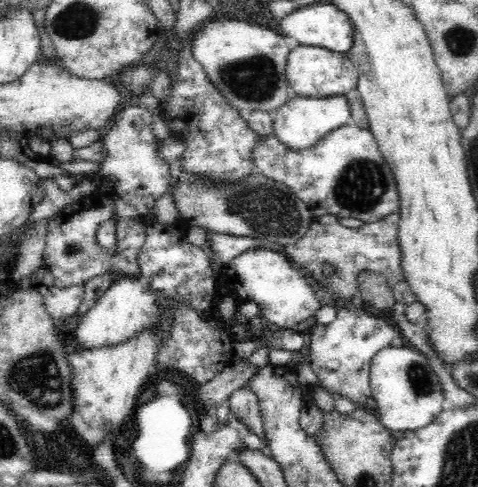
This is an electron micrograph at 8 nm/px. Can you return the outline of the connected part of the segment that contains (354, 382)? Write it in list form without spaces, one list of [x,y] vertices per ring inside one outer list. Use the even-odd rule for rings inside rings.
[[[337,307],[337,317],[327,325],[316,323],[311,332],[309,365],[313,368],[319,385],[329,394],[340,394],[356,405],[364,406],[371,396],[370,364],[374,354],[391,345],[404,345],[403,335],[395,324],[376,318],[363,310]]]

